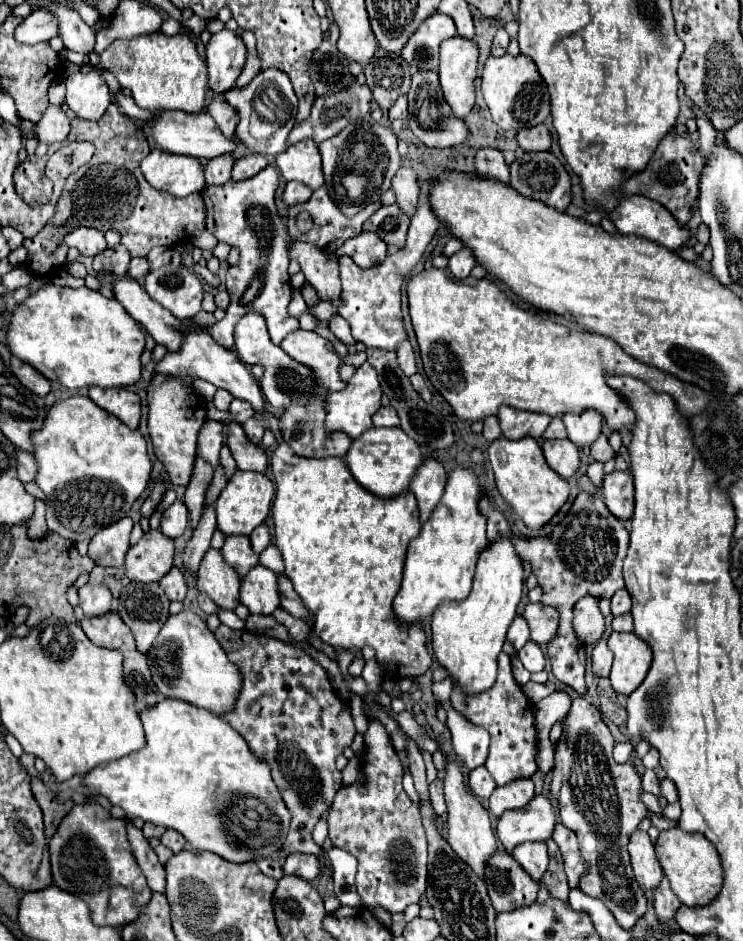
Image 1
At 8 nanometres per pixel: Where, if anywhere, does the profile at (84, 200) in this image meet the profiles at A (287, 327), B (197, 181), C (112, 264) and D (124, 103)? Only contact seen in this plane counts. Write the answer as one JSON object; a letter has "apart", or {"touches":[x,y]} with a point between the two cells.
{"A":{"touches":[205,209]},"B":{"touches":[159,189]},"C":{"touches":[127,249]},"D":{"touches":[127,115]}}

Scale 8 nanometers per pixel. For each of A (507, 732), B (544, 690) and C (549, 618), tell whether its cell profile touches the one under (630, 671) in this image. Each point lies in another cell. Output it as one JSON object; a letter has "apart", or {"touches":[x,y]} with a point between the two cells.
{"A":"apart","B":"apart","C":"apart"}

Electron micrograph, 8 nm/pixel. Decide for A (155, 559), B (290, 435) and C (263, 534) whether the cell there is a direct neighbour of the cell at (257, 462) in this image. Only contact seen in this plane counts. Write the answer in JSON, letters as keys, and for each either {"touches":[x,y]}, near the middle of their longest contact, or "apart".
{"A":"apart","B":"apart","C":"apart"}

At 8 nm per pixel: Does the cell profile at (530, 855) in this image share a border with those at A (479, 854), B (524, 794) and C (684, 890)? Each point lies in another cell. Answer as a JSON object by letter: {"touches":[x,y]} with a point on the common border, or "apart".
{"A":"apart","B":"apart","C":"apart"}

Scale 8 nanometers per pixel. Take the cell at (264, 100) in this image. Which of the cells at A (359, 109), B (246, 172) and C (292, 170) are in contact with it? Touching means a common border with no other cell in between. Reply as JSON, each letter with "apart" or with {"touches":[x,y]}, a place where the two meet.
{"A":{"touches":[289,133]},"B":{"touches":[262,154]},"C":{"touches":[281,151]}}

